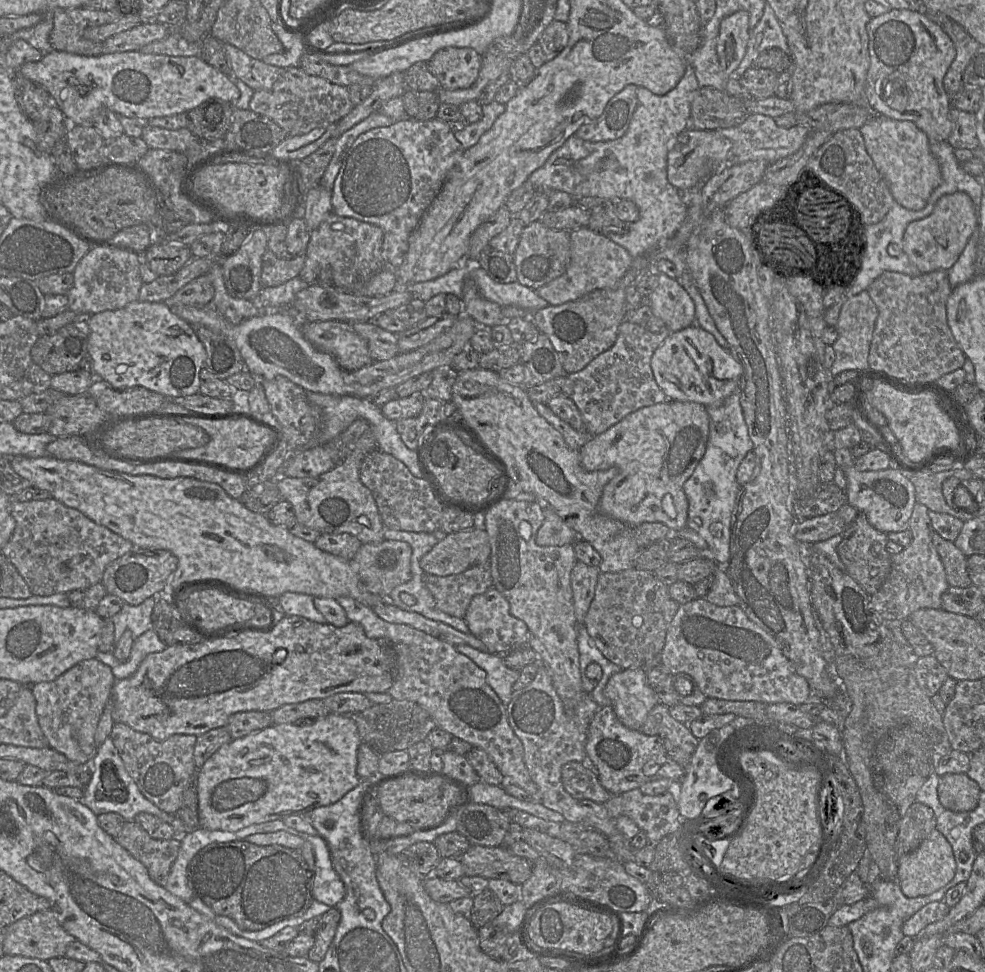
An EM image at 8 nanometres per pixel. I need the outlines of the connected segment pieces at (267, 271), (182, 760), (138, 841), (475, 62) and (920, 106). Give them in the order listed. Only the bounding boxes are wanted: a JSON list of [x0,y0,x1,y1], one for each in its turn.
[[260,249,305,287],[110,723,197,814],[115,821,181,887],[427,47,482,90],[865,9,956,143]]

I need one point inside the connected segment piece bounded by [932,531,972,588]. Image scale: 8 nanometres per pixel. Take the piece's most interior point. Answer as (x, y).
(954, 561)

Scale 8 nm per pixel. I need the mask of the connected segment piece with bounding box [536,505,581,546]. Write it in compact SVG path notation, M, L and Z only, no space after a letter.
M544 505L544 521L538 529L536 543L539 546L563 546L575 544L579 535L550 507Z

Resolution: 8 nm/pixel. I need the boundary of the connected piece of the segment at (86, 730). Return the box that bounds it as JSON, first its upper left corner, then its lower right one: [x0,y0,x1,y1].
[29,658,115,763]

